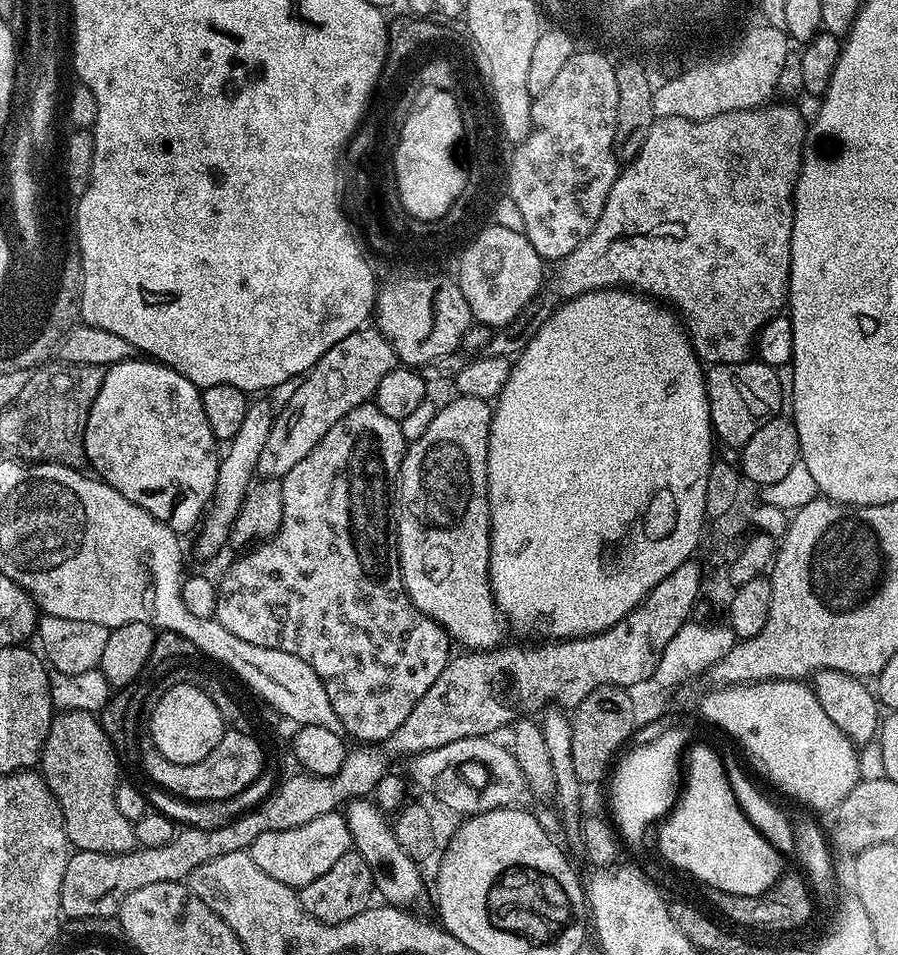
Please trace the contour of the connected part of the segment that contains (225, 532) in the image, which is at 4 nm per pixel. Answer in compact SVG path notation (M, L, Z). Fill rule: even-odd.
M266 398L253 399L246 410L245 421L234 438L227 443L226 454L221 455L218 478L215 479L215 490L209 508L205 511L197 531L194 544L195 554L202 560L214 557L224 546L227 547L231 539L234 518L245 500L245 494L251 488L257 475L258 459L262 456L262 449L270 436L270 426L275 420L275 411L271 401Z

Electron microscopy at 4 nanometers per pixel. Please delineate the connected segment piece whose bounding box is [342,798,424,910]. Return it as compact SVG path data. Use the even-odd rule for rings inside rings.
M372 798L350 800L343 805L342 815L346 818L346 826L352 835L352 846L355 852L366 858L366 866L374 874L376 892L383 903L401 910L419 909L424 900L424 876L420 873L421 865L412 860L410 854L399 845L395 838L395 830L386 818L385 809Z

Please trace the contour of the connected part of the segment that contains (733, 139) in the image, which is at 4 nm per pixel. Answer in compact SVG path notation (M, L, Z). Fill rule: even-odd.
M775 102L765 103L761 107L742 109L737 112L718 114L717 117L706 118L702 121L690 121L686 118L680 117L666 117L664 119L657 119L653 124L650 134L646 134L646 142L642 142L642 150L638 150L638 154L633 160L627 161L619 169L614 186L610 190L610 194L606 198L606 206L602 210L602 214L598 218L598 222L594 222L594 230L590 230L590 234L583 240L583 242L574 249L574 251L566 257L565 260L559 261L556 272L556 277L543 289L542 295L532 300L525 308L518 314L518 318L514 318L514 322L510 322L505 328L497 328L492 333L490 342L488 343L486 352L490 356L506 356L509 358L515 357L517 354L524 351L525 346L530 342L530 338L534 338L534 334L538 334L538 330L548 321L548 317L552 315L554 309L563 304L565 300L573 300L576 296L581 296L583 292L593 292L599 288L615 288L623 286L629 290L635 290L641 294L647 294L652 298L659 298L661 301L667 302L679 315L682 317L682 323L688 333L689 340L692 341L692 349L696 351L696 356L705 365L711 366L713 364L740 364L743 360L749 359L753 355L754 345L756 343L756 336L762 330L762 326L766 326L766 322L770 322L770 318L781 315L782 309L785 307L788 298L788 279L790 278L790 266L792 259L790 258L790 242L792 241L792 193L796 191L796 179L800 173L800 161L804 159L804 142L806 139L806 120L800 117L800 112L796 108L791 108L791 103L780 102L784 104L774 104Z

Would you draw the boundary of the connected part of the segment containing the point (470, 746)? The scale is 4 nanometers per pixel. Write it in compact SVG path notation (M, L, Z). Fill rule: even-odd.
M492 736L458 738L458 742L411 757L407 764L407 779L412 779L422 791L429 792L452 812L475 814L495 808L511 808L519 805L523 796L529 795L528 778L518 762L505 745L503 748Z

